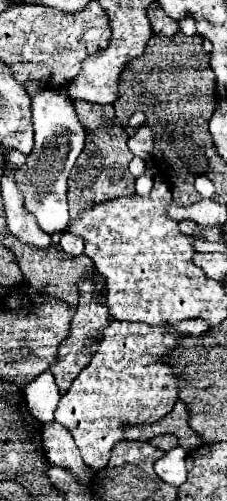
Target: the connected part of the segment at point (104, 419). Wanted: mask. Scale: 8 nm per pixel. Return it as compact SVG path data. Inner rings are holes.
M191 319L175 327L109 321L89 367L85 367L69 391L61 395L55 409L55 421L73 435L87 467L95 473L101 473L107 467L111 447L123 439L123 425L153 423L173 409L177 403L177 377L171 367L161 361L161 355L177 347L181 337L195 337L205 331L209 331L209 325L201 319Z

